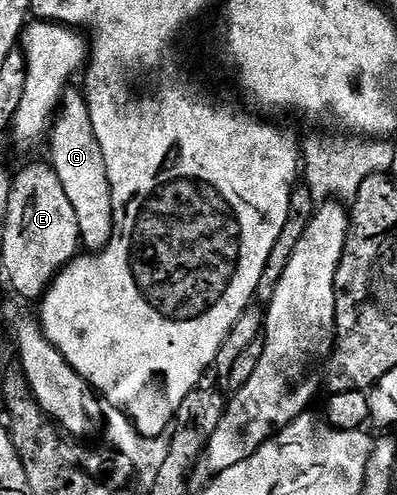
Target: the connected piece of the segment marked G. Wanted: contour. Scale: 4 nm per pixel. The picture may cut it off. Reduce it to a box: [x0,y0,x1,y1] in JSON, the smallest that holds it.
[49,90,114,252]

